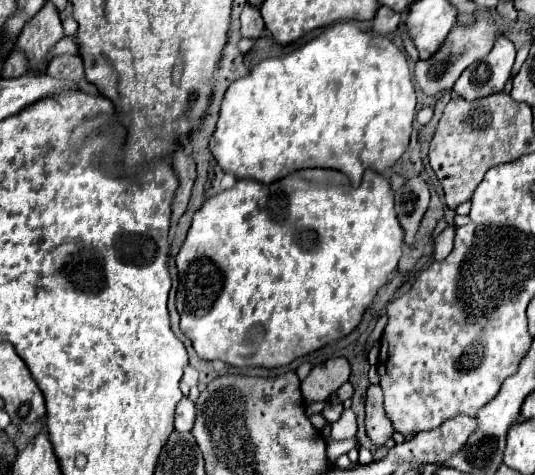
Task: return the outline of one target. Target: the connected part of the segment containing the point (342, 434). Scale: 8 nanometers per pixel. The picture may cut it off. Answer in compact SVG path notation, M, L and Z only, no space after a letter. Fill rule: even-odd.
M345 408L341 418L331 424L331 438L333 440L347 440L353 438L357 432L357 424L355 424L355 412L351 408Z

